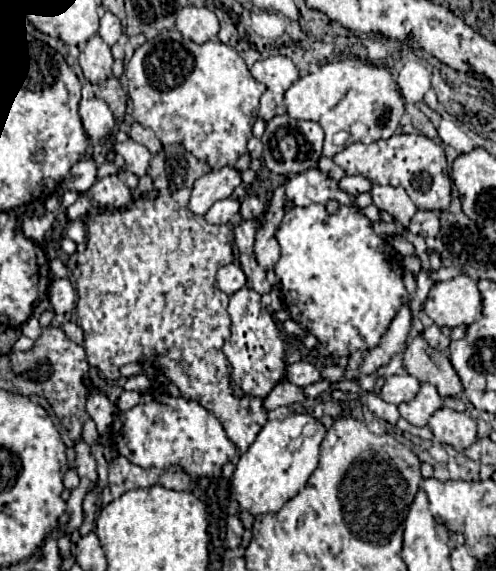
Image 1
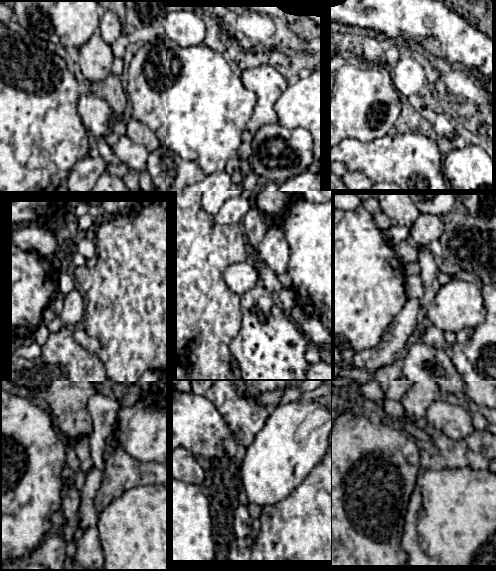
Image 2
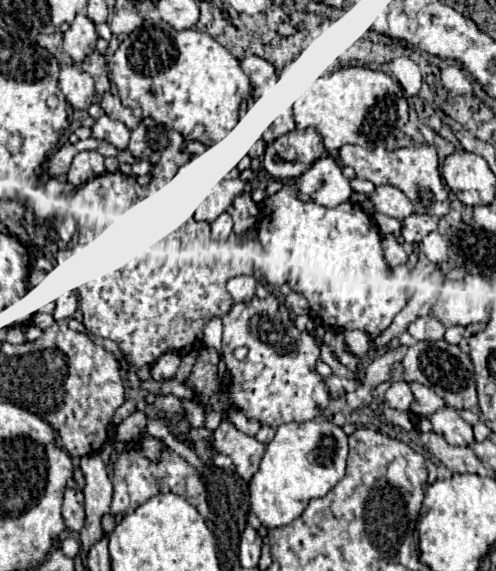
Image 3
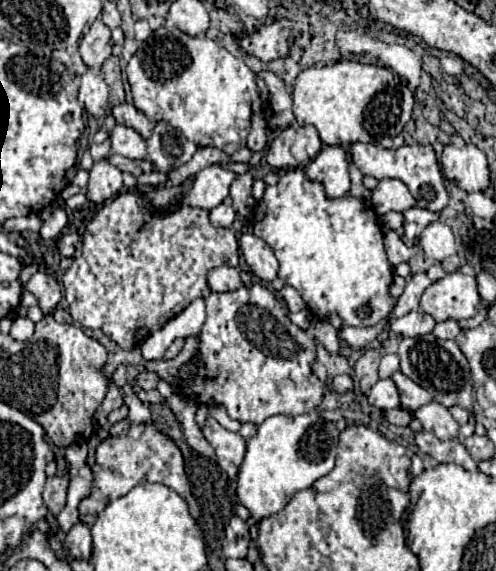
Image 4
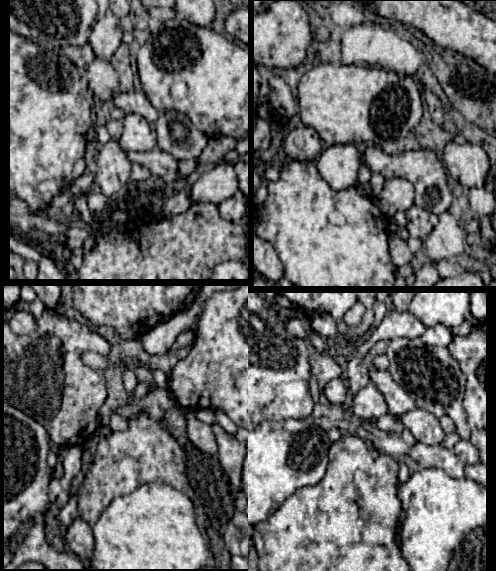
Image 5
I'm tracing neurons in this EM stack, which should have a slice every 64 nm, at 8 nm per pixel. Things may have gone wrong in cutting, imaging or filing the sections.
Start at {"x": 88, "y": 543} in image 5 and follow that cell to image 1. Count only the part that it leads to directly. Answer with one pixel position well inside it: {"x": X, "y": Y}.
{"x": 91, "y": 556}

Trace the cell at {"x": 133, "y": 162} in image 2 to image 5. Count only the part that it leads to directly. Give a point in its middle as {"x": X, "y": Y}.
{"x": 139, "y": 136}

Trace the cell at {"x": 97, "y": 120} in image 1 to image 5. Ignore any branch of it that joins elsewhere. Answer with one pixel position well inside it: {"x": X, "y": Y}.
{"x": 104, "y": 80}

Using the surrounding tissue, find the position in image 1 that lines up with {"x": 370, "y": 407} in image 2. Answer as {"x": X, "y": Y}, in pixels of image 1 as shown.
{"x": 369, "y": 414}

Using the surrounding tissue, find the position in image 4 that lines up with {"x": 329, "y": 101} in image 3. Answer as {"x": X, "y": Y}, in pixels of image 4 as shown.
{"x": 329, "y": 94}

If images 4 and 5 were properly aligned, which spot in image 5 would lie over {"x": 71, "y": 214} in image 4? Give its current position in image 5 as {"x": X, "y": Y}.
{"x": 81, "y": 207}

